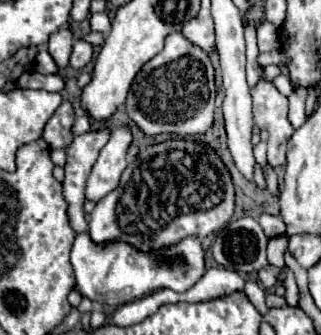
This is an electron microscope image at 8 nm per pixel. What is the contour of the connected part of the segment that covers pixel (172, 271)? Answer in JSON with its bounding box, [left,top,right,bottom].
[71,233,205,307]

